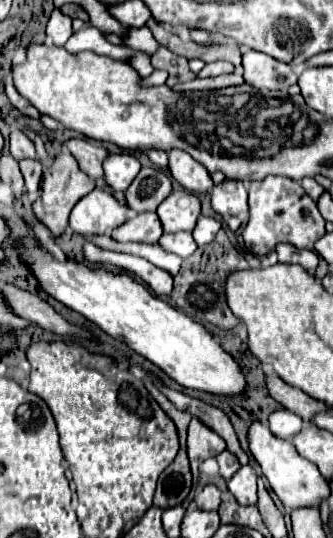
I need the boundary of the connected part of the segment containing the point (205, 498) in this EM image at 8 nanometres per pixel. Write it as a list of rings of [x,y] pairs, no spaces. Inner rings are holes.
[[[205,486],[201,494],[195,498],[199,510],[217,510],[221,504],[221,492],[217,486]]]

